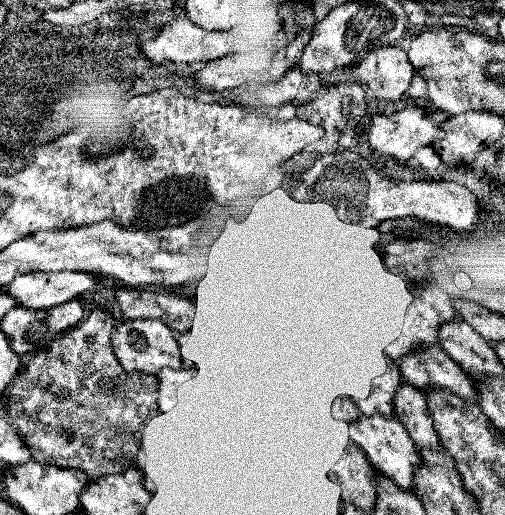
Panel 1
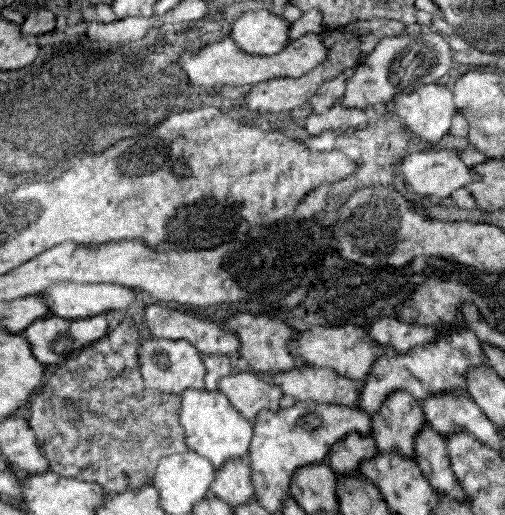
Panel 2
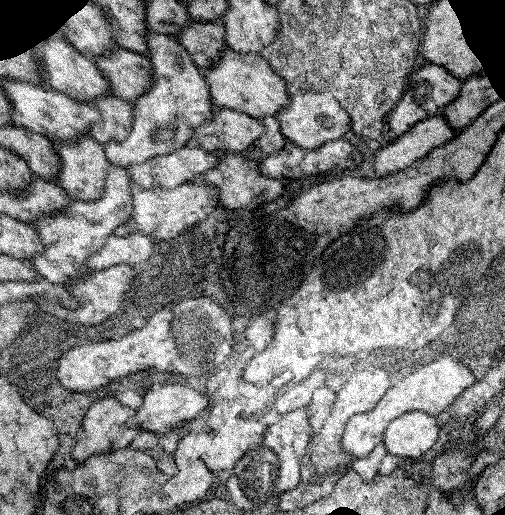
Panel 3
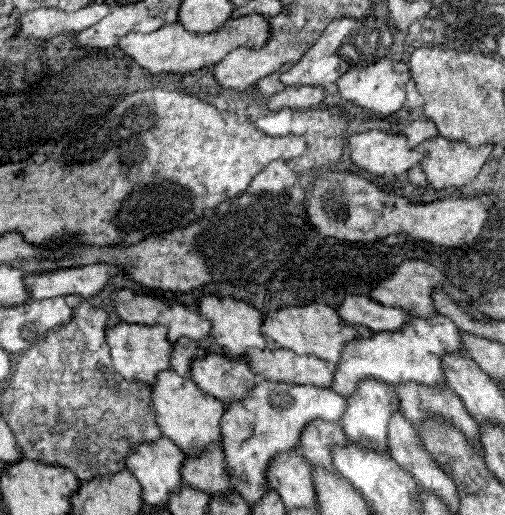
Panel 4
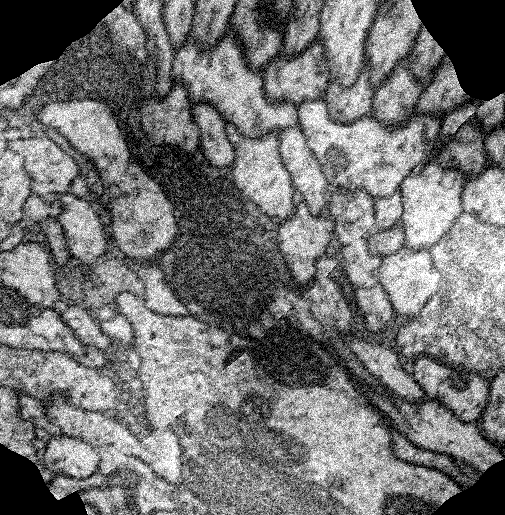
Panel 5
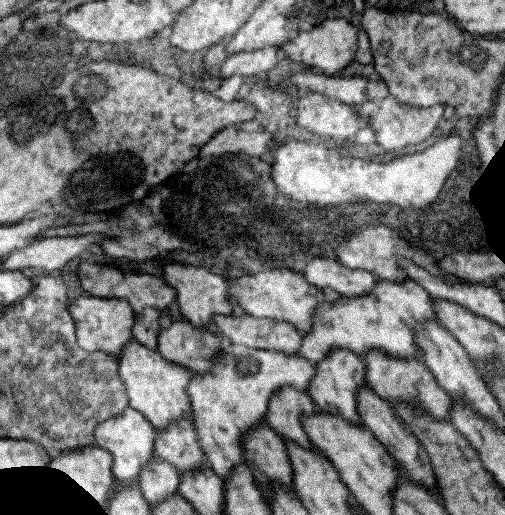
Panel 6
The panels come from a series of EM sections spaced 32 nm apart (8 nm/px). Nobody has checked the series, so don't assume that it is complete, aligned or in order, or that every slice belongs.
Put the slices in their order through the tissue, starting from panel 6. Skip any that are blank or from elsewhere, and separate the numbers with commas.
6, 5, 4, 3, 2, 1

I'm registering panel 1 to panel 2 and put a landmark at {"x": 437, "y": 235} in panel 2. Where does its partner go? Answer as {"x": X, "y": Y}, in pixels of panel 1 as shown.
{"x": 403, "y": 196}

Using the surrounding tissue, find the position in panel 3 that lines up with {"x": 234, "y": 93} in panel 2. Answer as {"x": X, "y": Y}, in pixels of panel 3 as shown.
{"x": 404, "y": 371}

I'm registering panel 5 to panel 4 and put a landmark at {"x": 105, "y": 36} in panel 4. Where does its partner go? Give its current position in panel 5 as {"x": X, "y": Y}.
{"x": 176, "y": 497}

